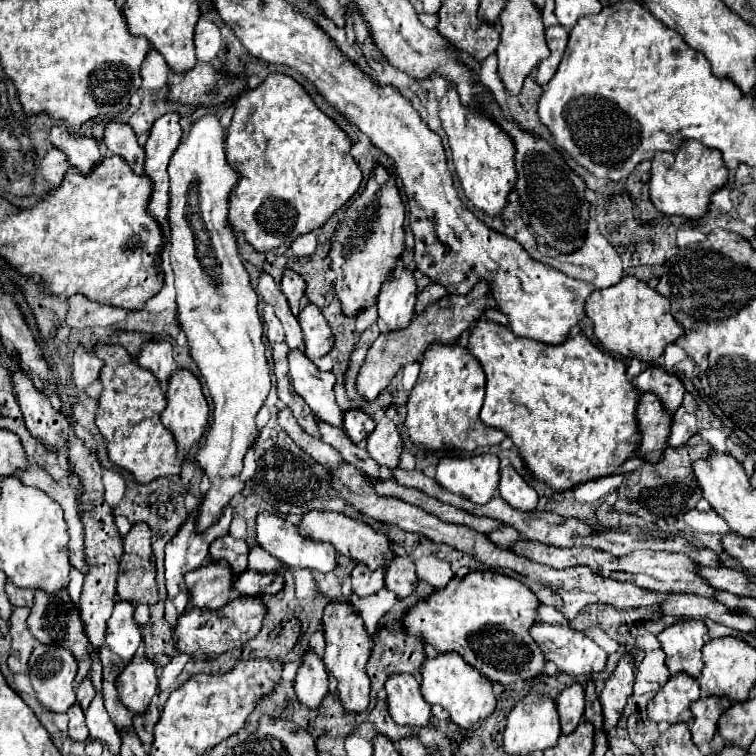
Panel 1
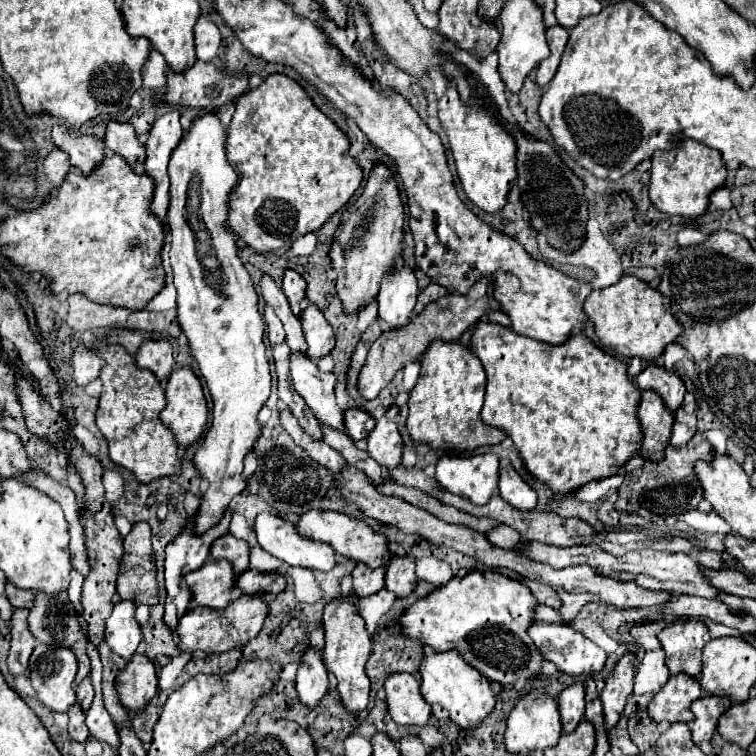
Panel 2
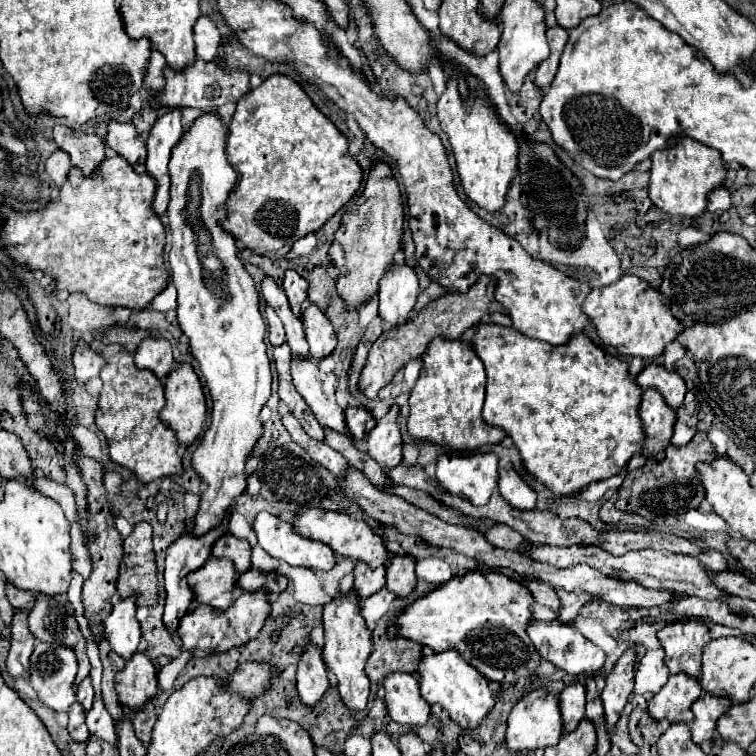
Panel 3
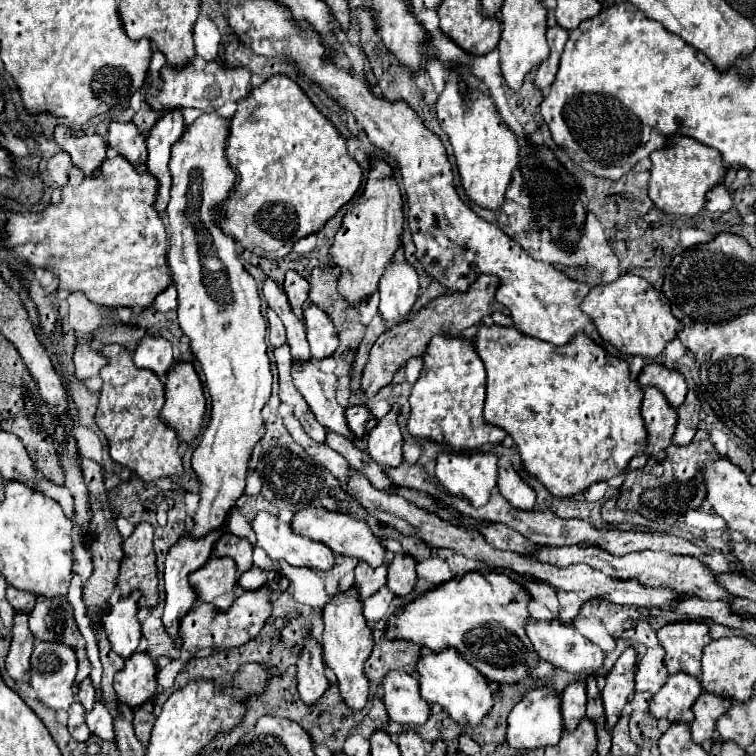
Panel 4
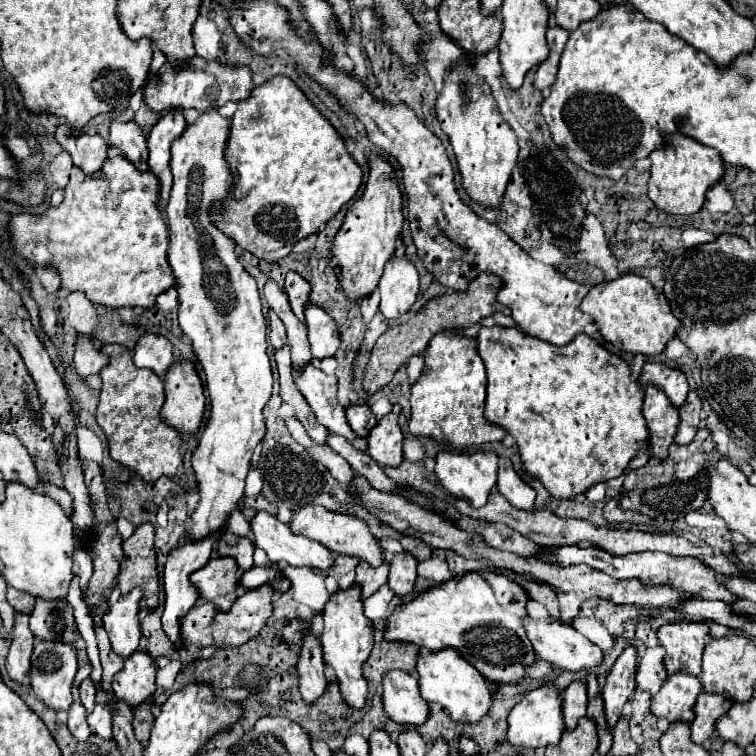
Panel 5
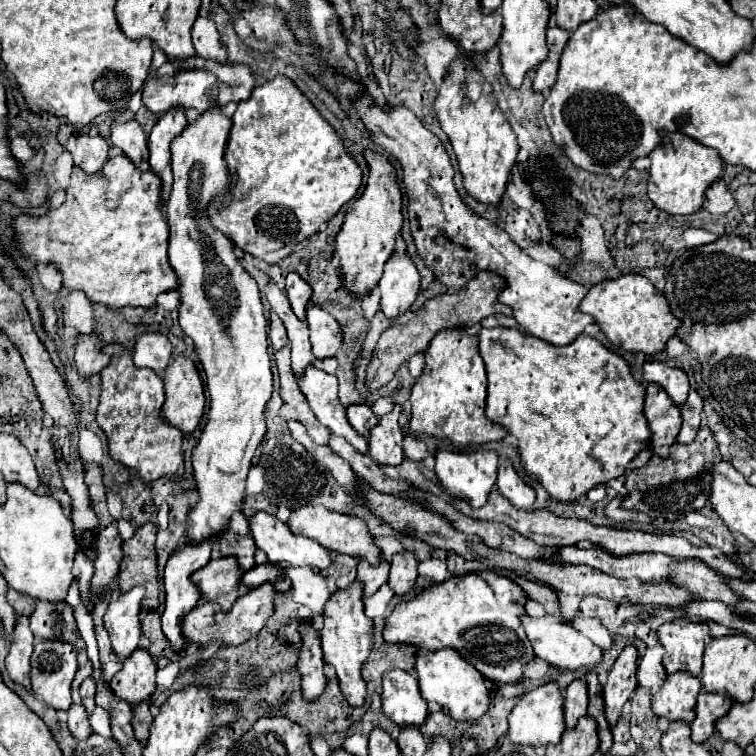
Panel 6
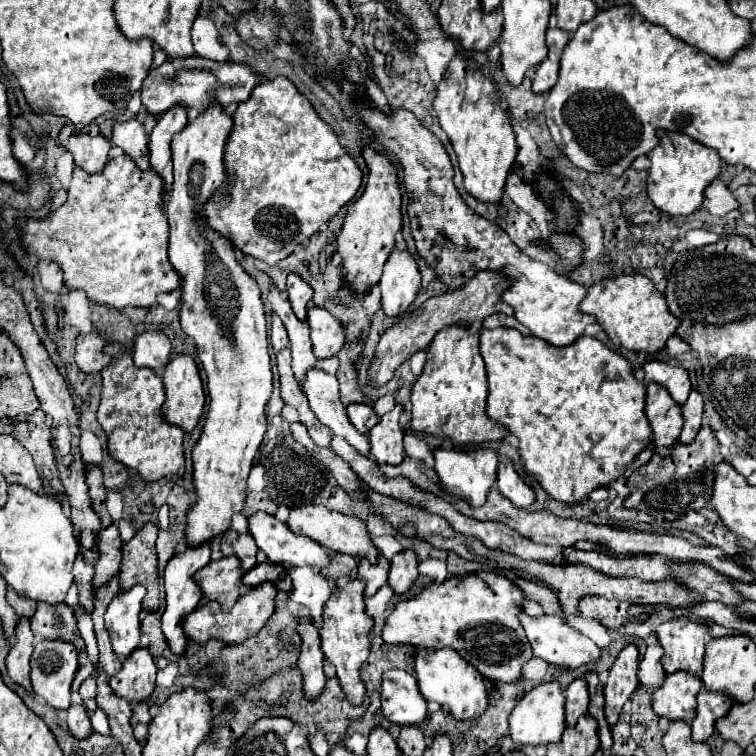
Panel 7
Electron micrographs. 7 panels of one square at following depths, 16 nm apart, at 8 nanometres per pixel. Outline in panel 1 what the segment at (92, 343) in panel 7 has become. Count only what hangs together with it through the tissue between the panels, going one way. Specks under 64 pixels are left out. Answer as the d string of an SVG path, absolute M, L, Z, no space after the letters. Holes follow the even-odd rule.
M82 344L74 350L74 360L72 360L72 368L74 368L74 382L78 388L86 388L90 382L94 382L100 376L104 362L92 352L86 350Z

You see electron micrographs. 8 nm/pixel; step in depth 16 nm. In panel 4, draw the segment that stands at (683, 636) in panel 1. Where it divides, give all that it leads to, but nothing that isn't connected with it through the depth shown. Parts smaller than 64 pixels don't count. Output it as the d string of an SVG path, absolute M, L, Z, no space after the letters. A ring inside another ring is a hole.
M682 620L666 624L658 630L658 640L666 650L664 664L670 674L686 672L700 676L702 648L706 646L708 624L696 620Z

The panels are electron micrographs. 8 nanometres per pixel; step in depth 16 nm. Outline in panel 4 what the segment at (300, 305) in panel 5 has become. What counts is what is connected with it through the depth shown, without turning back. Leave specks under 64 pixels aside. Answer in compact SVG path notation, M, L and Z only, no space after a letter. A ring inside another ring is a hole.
M290 270L286 274L286 280L284 280L284 292L290 300L290 306L292 306L292 312L302 320L302 304L308 300L308 292L310 292L310 284L294 270Z

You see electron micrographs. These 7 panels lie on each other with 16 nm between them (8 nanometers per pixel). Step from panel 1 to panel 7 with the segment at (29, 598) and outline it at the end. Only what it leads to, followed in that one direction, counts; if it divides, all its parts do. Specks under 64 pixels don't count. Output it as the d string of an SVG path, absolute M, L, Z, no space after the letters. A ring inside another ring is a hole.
M12 588L8 590L8 604L14 608L14 612L18 616L24 616L24 618L32 618L34 612L36 612L36 602L34 600L24 600L22 596L16 596L16 592L12 592Z

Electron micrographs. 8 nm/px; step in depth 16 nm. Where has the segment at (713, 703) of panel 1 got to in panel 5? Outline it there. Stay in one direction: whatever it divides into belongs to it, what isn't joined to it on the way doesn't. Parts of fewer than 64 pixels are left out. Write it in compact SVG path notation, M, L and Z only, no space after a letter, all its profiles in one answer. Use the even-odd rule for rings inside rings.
M700 692L698 702L694 706L696 718L690 724L692 726L692 740L696 744L704 744L706 740L710 740L714 734L714 728L716 728L716 720L720 716L724 716L730 706L732 706L732 700L728 696Z

